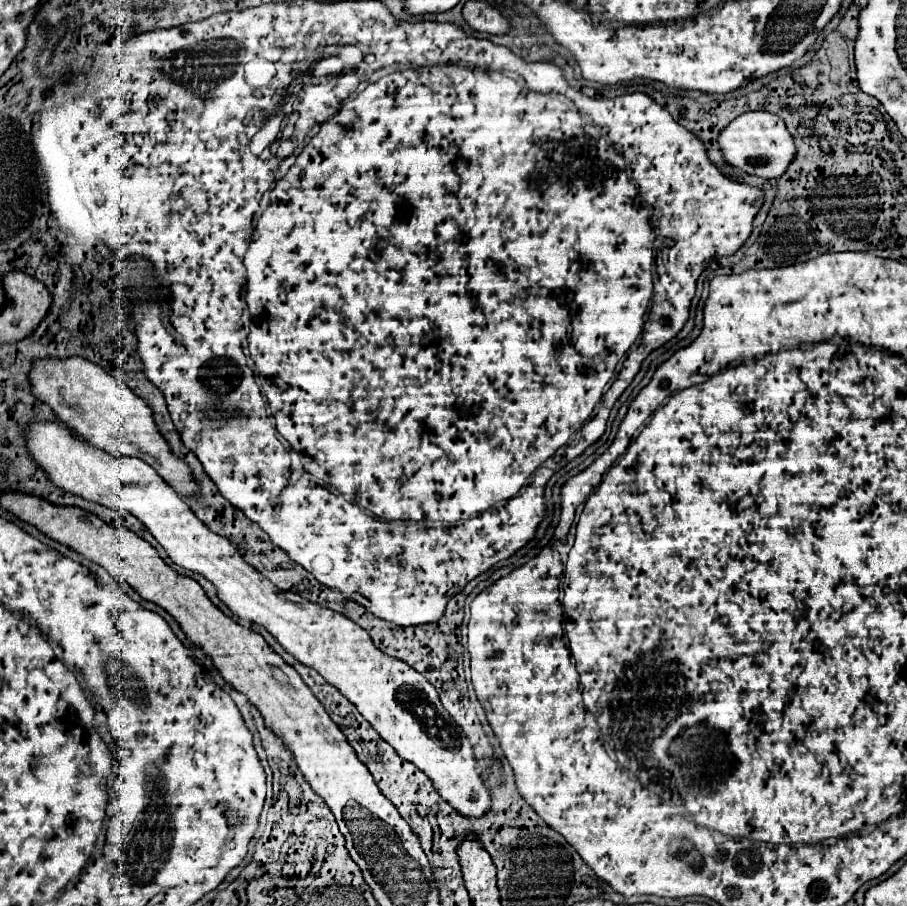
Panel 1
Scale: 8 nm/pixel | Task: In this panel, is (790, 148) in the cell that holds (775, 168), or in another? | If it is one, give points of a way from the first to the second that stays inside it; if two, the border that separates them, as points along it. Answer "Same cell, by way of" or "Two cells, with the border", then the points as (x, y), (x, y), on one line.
Same cell, by way of (784, 158)

